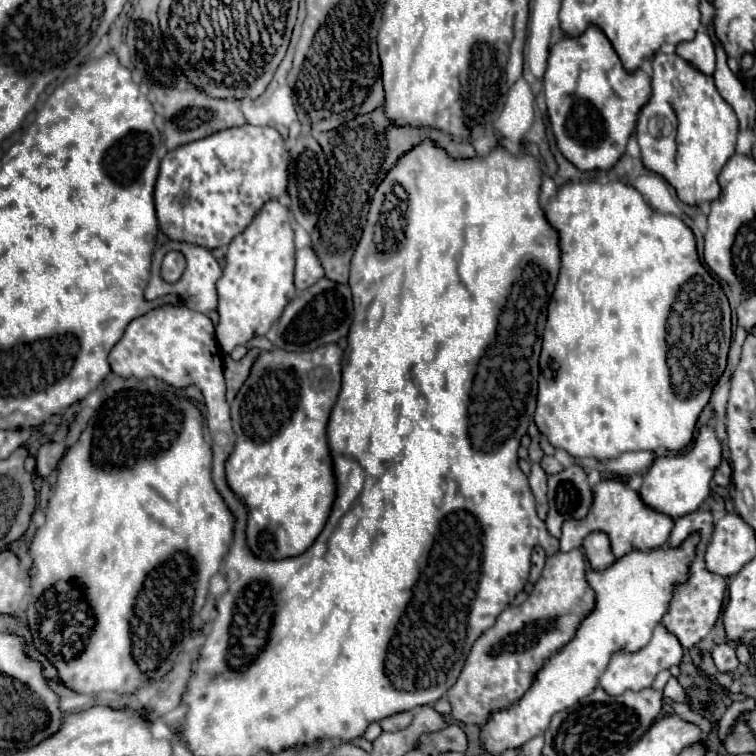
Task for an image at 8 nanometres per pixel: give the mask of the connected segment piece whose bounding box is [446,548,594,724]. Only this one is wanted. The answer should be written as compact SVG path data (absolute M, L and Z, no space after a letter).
M576 548L548 556L542 576L534 584L528 600L520 606L506 608L498 616L496 624L472 646L456 684L446 694L452 706L452 720L464 724L484 724L494 710L508 708L516 702L528 690L544 660L574 636L580 620L592 608L594 592L584 578L582 552Z

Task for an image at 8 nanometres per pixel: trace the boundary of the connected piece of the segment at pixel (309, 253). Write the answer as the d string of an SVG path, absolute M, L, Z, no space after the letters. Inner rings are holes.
M310 246L302 248L296 252L296 270L294 270L294 278L296 278L296 288L304 290L310 288L316 280L324 278L324 270L314 254L314 250Z

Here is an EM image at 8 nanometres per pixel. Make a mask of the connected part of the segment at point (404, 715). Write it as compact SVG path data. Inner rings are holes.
M400 712L400 714L394 714L394 716L384 718L380 722L380 726L382 726L384 732L396 732L396 730L406 728L410 722L412 722L412 712Z

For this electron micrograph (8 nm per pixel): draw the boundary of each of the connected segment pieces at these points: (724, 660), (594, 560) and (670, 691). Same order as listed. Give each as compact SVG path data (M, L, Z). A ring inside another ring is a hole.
M728 644L714 646L714 648L712 648L712 658L714 658L714 664L716 664L718 672L734 672L736 666L738 666L736 652L734 652L734 648L730 648Z
M592 532L584 538L582 550L586 554L586 560L590 562L592 570L604 570L608 568L616 558L610 552L610 540L602 532Z
M670 678L668 680L668 684L664 686L664 696L666 698L670 698L670 700L674 700L674 702L690 702L688 700L688 694L684 692L684 688L678 684L678 680L676 678Z

